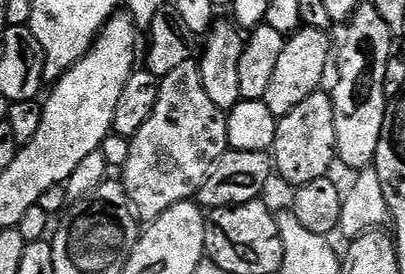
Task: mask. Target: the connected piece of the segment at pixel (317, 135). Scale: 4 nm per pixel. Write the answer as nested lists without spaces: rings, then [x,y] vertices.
[[[327,92],[311,93],[294,111],[279,118],[276,123],[276,138],[270,150],[275,172],[292,187],[310,183],[319,177],[329,176],[332,161],[337,160],[336,132],[334,131],[334,107]]]

